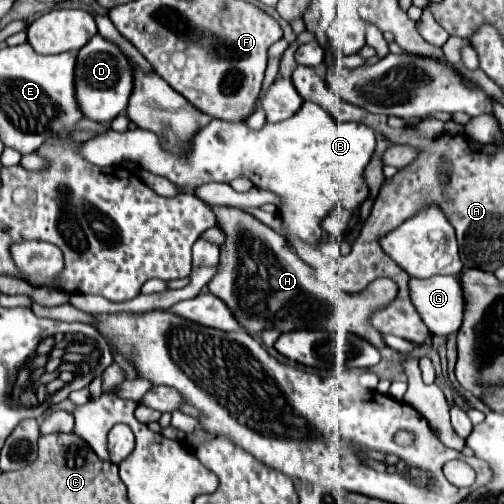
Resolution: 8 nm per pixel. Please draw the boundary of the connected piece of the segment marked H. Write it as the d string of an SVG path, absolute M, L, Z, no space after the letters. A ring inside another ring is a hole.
M209 206L209 208L213 208L213 214L217 216L217 226L225 232L225 242L219 246L221 268L217 270L217 276L213 276L209 290L211 294L215 294L227 304L227 308L233 312L233 316L245 328L245 332L249 330L251 336L255 336L269 328L277 328L279 332L291 332L293 328L295 330L325 328L329 332L345 330L345 332L357 332L357 336L365 336L365 340L369 340L379 350L385 348L381 332L377 332L375 328L369 328L369 316L377 308L383 308L385 304L393 302L393 298L397 296L397 284L393 280L377 278L373 280L373 284L369 284L365 292L357 292L353 296L349 296L347 292L335 292L333 296L331 290L313 276L313 270L297 256L297 252L289 246L289 242L279 232L271 230L269 226L265 226L263 222L259 222L255 216L251 216L245 210L231 208L231 206ZM283 318L287 318L287 326L281 326Z

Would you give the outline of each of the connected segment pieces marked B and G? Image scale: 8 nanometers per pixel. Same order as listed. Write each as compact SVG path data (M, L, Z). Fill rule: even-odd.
M305 100L301 104L303 108L299 108L299 112L295 112L289 120L277 122L277 124L265 124L259 132L253 132L247 128L245 122L239 124L229 124L223 120L211 120L203 130L199 130L193 138L193 148L187 156L173 156L169 152L165 152L157 140L157 136L149 130L127 130L127 132L115 132L109 130L89 142L85 142L79 152L83 158L87 158L91 164L95 166L115 166L121 164L123 160L135 160L141 168L165 176L169 178L173 184L181 184L181 186L193 186L199 188L207 182L231 182L235 178L249 178L257 188L265 188L273 194L279 194L281 200L285 200L285 212L281 212L283 218L283 226L287 230L289 236L311 244L313 248L321 246L321 220L337 206L343 204L345 208L353 210L361 204L361 200L345 200L347 196L353 198L361 198L361 172L365 170L365 166L369 164L373 150L375 150L375 134L371 128L363 126L363 124L335 124L335 120L329 116L329 112L325 112L321 106Z
M431 276L425 280L409 278L411 302L433 336L449 336L461 328L465 314L465 298L461 292L461 284L455 276Z

